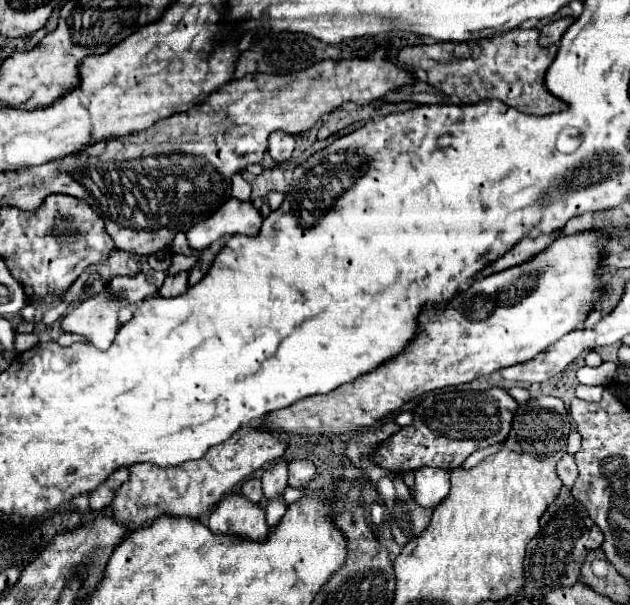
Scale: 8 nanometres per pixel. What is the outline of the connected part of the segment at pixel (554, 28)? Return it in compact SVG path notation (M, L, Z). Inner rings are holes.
M561 18L561 20L555 20L551 24L547 24L543 30L541 30L541 38L539 38L539 44L541 46L551 46L551 44L559 44L563 32L573 24L573 18Z

